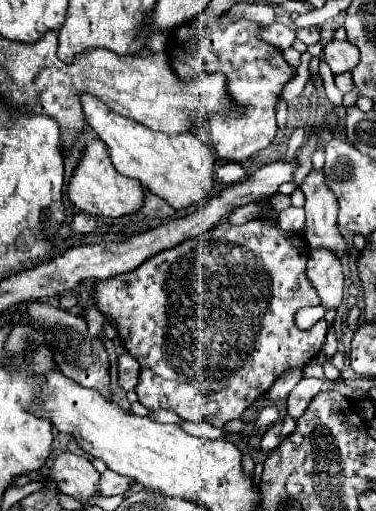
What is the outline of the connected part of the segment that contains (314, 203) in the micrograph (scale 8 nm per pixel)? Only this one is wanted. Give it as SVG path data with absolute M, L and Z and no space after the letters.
M314 171L310 173L304 183L300 185L306 197L306 243L314 247L324 247L334 251L338 257L346 251L346 241L336 227L338 203L334 193L324 183L324 173Z

